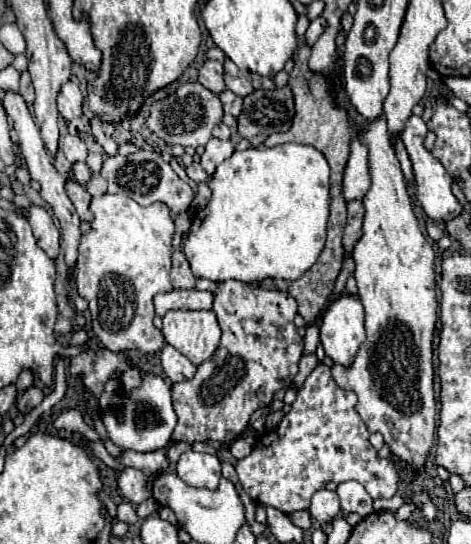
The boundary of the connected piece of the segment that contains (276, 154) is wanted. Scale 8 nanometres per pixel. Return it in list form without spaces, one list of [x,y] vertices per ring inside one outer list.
[[[281,144],[275,148],[247,148],[243,152],[233,152],[231,158],[221,162],[209,180],[209,188],[213,190],[213,196],[203,212],[203,222],[193,222],[189,228],[189,234],[183,242],[183,252],[191,264],[195,278],[209,278],[213,282],[223,280],[241,280],[241,282],[261,282],[265,278],[283,278],[283,280],[297,280],[313,262],[317,262],[323,246],[325,246],[325,232],[327,232],[327,218],[329,218],[329,164],[325,156],[307,144]]]

